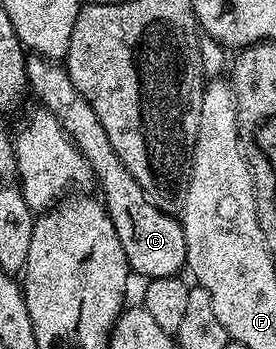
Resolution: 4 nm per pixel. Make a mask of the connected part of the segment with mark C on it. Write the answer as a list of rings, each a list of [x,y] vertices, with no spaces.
[[[32,53],[26,58],[26,77],[31,94],[36,94],[44,102],[41,103],[43,110],[49,111],[60,122],[64,132],[72,138],[72,144],[90,165],[93,180],[97,184],[100,182],[100,189],[104,193],[102,202],[108,208],[110,221],[114,221],[114,229],[118,233],[118,241],[122,241],[129,268],[135,274],[137,271],[144,275],[145,280],[179,276],[188,261],[186,237],[179,218],[159,211],[136,184],[134,177],[130,177],[126,165],[122,165],[118,153],[114,153],[114,145],[110,145],[110,137],[106,137],[106,129],[102,129],[98,113],[94,113],[86,97],[74,89],[74,81],[70,81],[67,70],[53,60]]]

